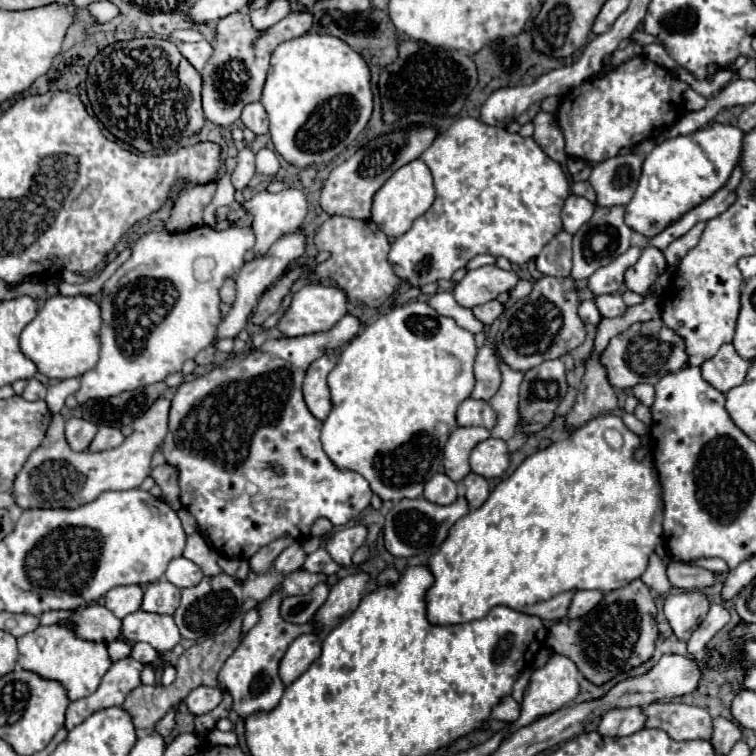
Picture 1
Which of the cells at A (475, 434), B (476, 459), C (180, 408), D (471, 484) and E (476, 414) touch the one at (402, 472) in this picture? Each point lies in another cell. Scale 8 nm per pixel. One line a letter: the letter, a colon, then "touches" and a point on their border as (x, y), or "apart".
A: touches (445, 445)
B: apart
C: touches (337, 466)
D: apart
E: touches (457, 409)

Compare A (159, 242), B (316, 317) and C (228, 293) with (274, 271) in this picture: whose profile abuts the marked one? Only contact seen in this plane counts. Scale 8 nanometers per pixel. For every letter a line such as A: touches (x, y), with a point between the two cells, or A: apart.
A: touches (217, 325)
B: apart
C: touches (236, 293)

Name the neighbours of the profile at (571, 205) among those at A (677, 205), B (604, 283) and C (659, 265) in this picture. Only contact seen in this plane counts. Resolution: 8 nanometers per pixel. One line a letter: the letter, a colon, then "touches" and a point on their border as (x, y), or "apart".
A: apart
B: apart
C: apart

